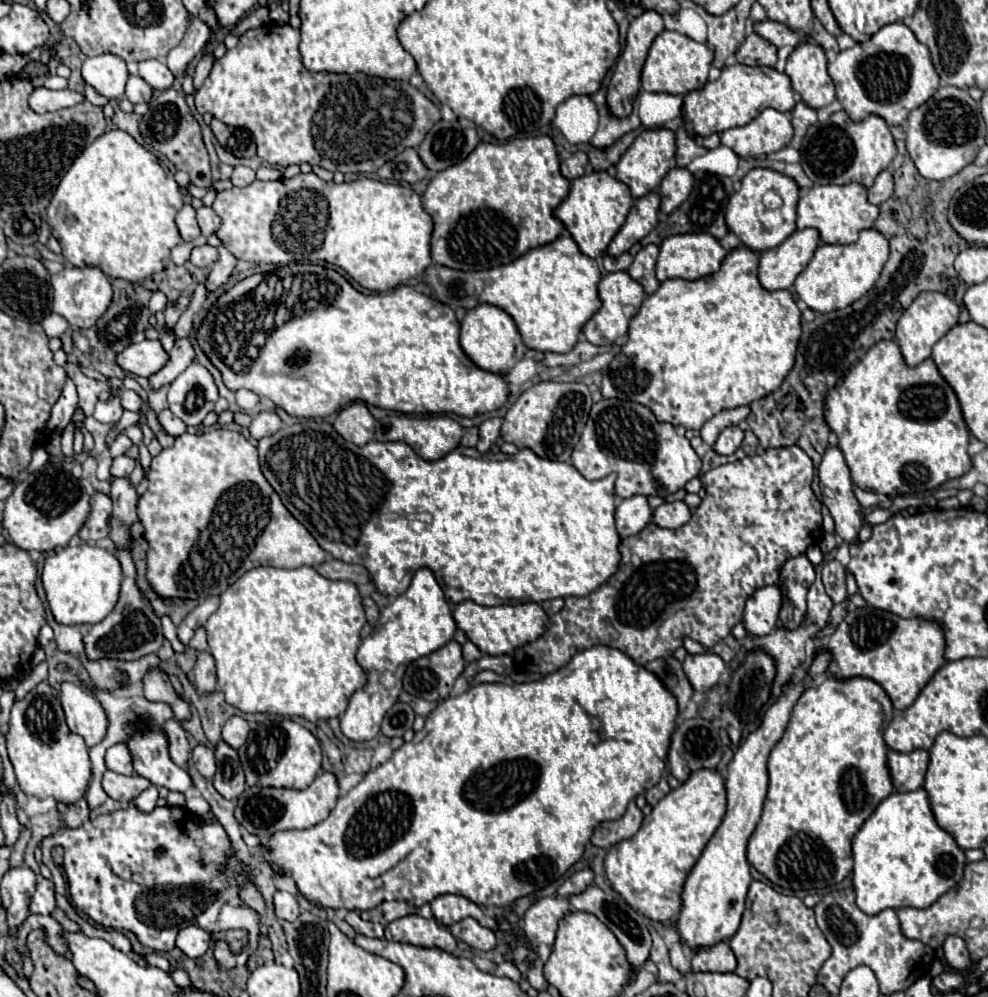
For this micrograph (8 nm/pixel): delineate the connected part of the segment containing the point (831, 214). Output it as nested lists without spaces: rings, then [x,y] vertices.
[[[814,185],[812,189],[804,191],[798,201],[798,229],[814,227],[820,231],[824,243],[830,245],[848,245],[858,239],[858,233],[864,229],[872,229],[878,217],[878,205],[868,203],[866,189],[862,185]]]

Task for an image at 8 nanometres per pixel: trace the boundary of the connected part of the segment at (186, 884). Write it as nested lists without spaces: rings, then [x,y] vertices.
[[[130,805],[128,809],[98,815],[80,827],[69,828],[64,825],[62,833],[45,838],[40,847],[52,847],[53,850],[56,846],[64,847],[64,873],[68,879],[72,903],[98,925],[118,931],[132,931],[144,947],[162,953],[174,949],[178,931],[188,925],[196,925],[208,933],[246,929],[248,951],[234,955],[228,947],[214,949],[216,965],[222,971],[244,965],[250,953],[258,947],[260,915],[240,899],[240,883],[236,887],[232,883],[238,881],[236,875],[232,871],[226,871],[228,857],[234,855],[234,849],[216,817],[212,821],[198,821],[198,817],[186,807],[164,805],[154,807],[150,813],[144,813],[136,805]]]

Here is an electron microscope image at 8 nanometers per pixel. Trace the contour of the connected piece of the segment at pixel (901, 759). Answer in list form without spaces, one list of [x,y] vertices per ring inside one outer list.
[[[912,751],[912,753],[888,753],[888,767],[892,773],[892,781],[896,791],[914,791],[924,785],[924,775],[930,763],[928,751]]]

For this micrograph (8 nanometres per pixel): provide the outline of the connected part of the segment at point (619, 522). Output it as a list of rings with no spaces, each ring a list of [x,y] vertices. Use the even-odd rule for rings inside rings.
[[[628,497],[620,501],[616,507],[616,529],[622,539],[636,535],[652,521],[652,507],[648,505],[648,497]]]

